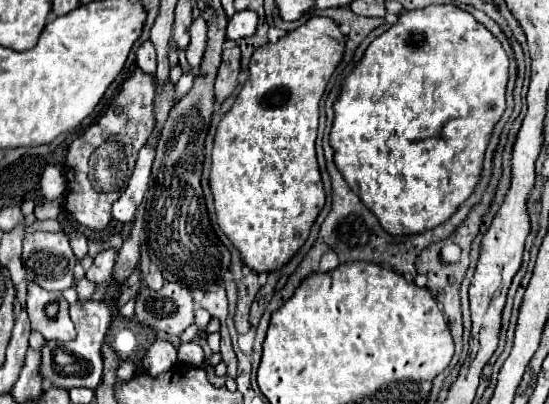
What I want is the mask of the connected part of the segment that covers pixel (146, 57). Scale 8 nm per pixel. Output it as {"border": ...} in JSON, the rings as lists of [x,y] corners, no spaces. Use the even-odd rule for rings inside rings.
{"border":[[[145,40],[137,50],[137,66],[147,70],[147,74],[155,74],[155,48],[151,40]]]}

